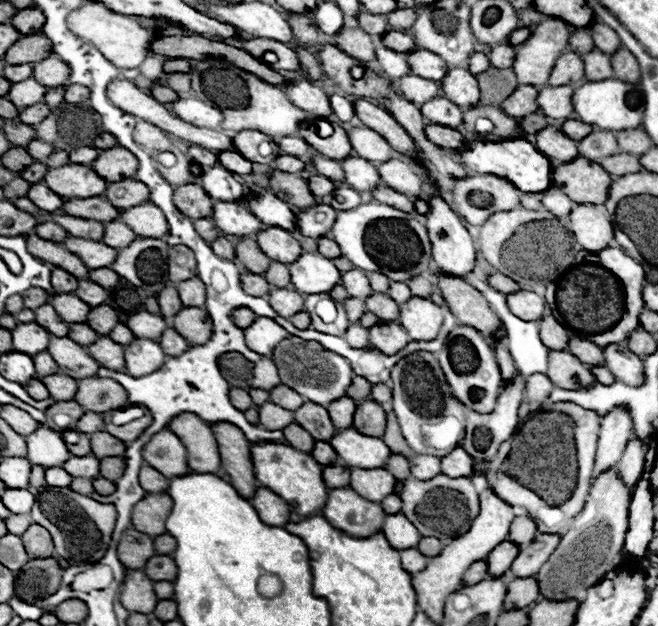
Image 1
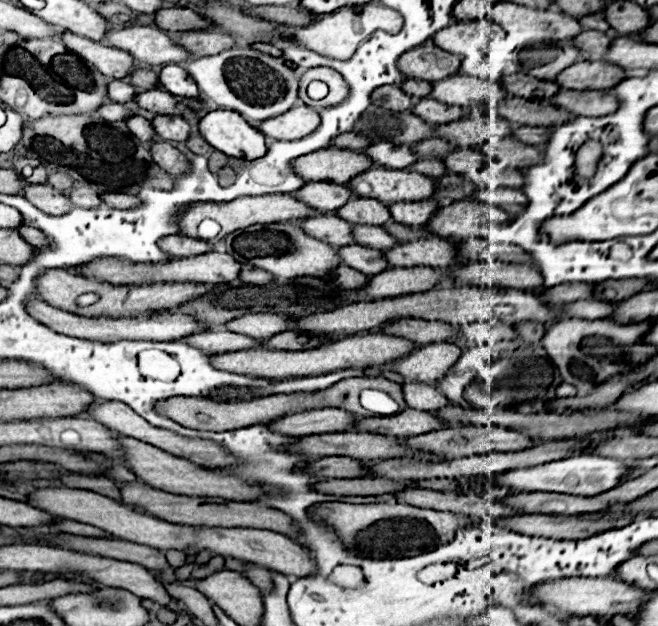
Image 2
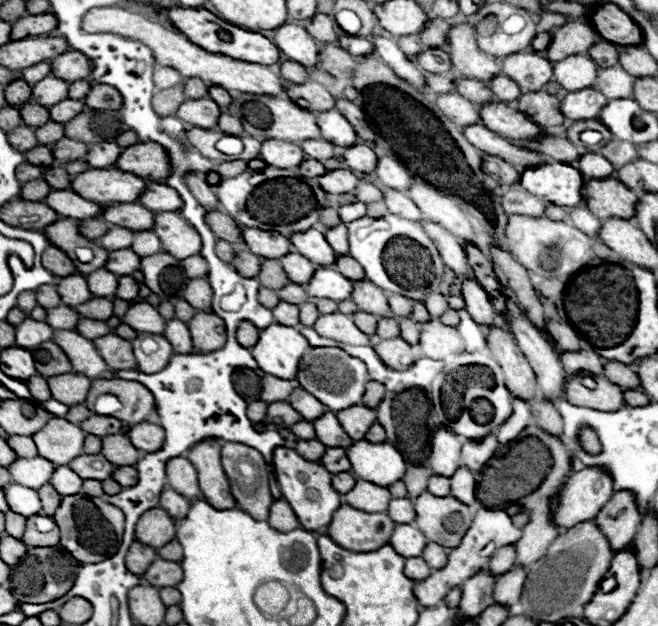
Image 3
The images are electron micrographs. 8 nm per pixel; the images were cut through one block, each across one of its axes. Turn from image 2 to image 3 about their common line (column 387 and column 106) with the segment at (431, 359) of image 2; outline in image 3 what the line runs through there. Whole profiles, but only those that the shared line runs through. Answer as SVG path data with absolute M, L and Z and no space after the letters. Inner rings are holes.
M54 330L56 344L62 346L62 350L68 354L68 360L72 362L72 372L74 374L84 374L88 378L98 378L102 376L108 366L102 360L102 356L96 352L92 340L80 336L74 330Z

